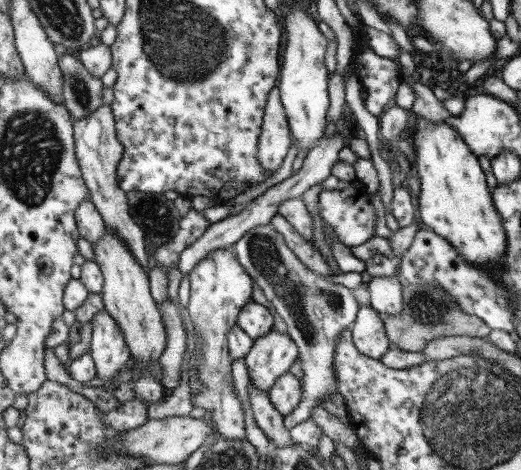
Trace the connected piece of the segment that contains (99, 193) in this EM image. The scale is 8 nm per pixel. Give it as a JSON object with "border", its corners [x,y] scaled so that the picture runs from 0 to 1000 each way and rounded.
{"border":[[[198,221],[190,232],[167,247],[144,253],[142,296],[146,302],[146,330],[154,343],[155,360],[161,368],[163,389],[175,406],[175,426],[186,438],[198,460],[205,485],[225,494],[251,536],[259,540],[263,553],[278,574],[286,572],[286,538],[274,485],[267,483],[255,460],[251,460],[251,438],[248,438],[246,409],[232,402],[228,394],[228,347],[240,328],[240,313],[228,300],[223,277],[223,253],[211,223]]]}

